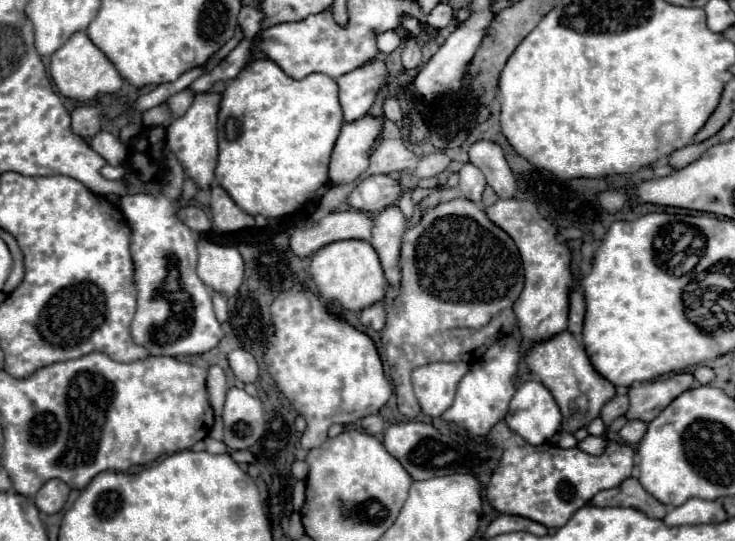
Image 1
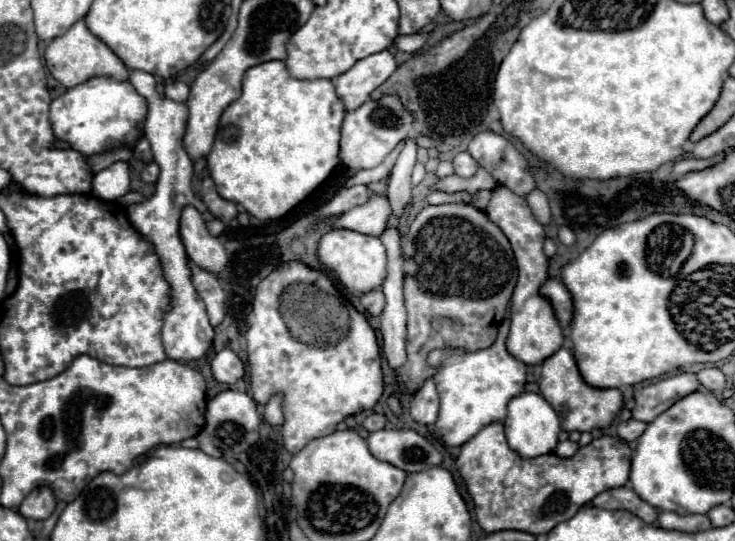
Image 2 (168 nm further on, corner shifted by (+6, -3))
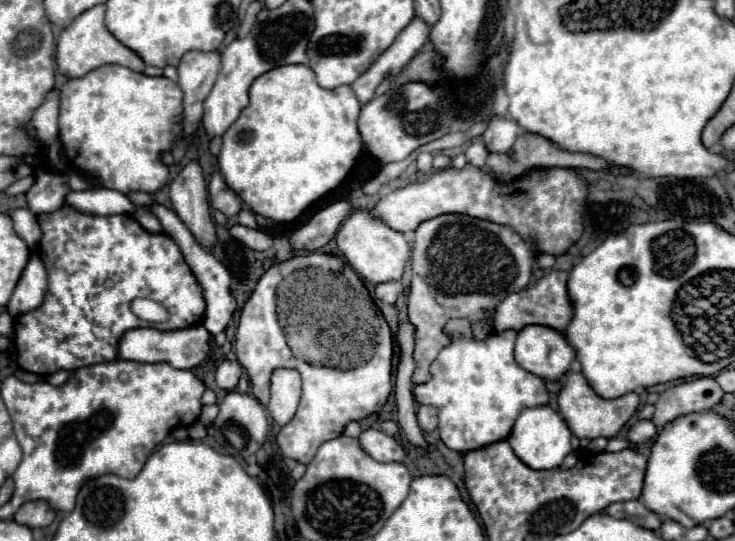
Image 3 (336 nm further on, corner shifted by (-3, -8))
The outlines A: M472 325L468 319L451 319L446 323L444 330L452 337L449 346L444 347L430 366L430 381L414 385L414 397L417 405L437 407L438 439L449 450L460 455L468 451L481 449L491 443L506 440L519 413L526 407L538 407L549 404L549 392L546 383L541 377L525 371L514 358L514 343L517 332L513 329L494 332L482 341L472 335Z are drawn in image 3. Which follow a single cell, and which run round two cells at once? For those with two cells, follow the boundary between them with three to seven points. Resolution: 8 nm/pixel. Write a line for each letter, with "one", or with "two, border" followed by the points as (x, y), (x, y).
A: one

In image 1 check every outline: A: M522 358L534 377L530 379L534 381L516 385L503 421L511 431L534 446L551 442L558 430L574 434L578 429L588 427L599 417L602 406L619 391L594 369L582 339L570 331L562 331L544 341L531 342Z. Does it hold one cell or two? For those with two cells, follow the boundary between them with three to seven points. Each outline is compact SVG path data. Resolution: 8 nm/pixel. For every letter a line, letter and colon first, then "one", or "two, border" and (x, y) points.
A: two, border (534, 378), (537, 378), (553, 397), (561, 414), (561, 429)

